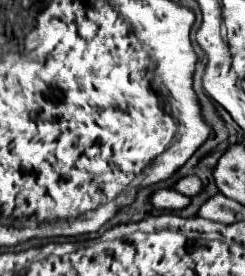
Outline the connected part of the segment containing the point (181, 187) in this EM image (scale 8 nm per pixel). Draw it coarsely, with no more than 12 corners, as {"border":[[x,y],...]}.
{"border":[[197,176],[177,180],[173,190],[193,196],[201,192],[201,180]]}

